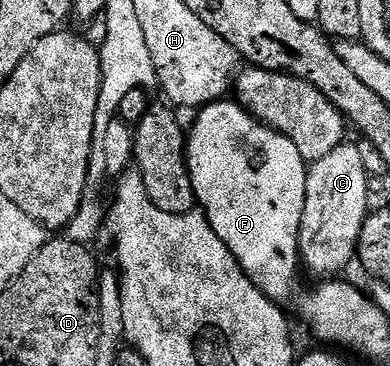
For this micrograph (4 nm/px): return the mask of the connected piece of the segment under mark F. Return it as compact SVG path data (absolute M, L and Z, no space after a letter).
M221 100L211 102L210 105L203 107L195 115L196 123L186 138L186 149L188 151L188 171L192 187L196 193L196 200L199 209L206 215L212 230L226 244L226 248L236 257L236 263L244 270L246 277L262 291L265 296L271 298L277 304L285 304L296 294L296 277L302 274L302 263L300 261L300 225L302 224L302 212L306 208L306 180L308 179L308 166L300 149L294 144L294 140L287 138L282 132L272 129L271 126L265 126L259 122L254 115L249 114L239 101Z

